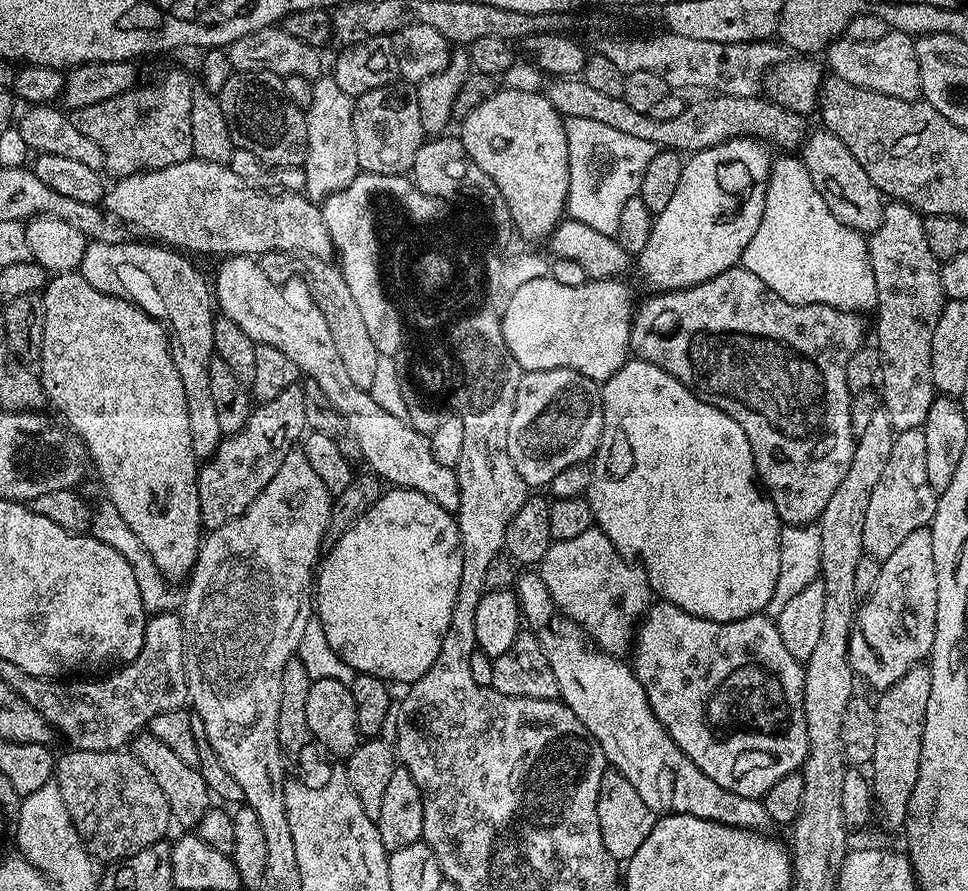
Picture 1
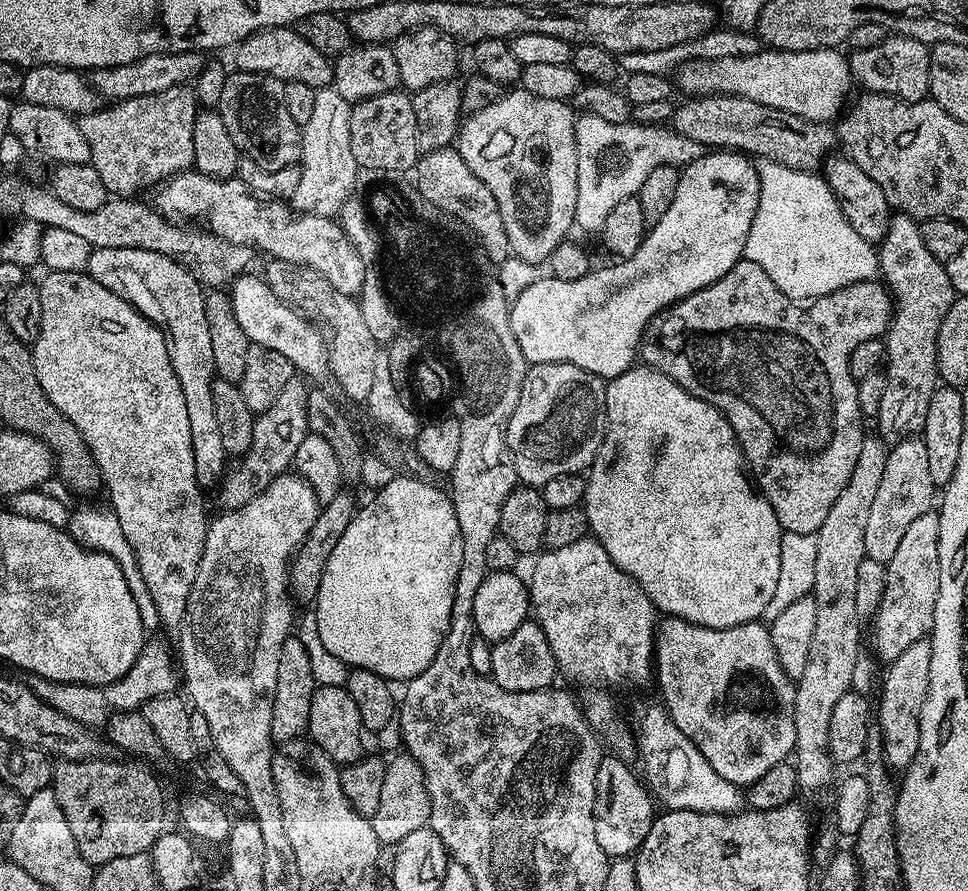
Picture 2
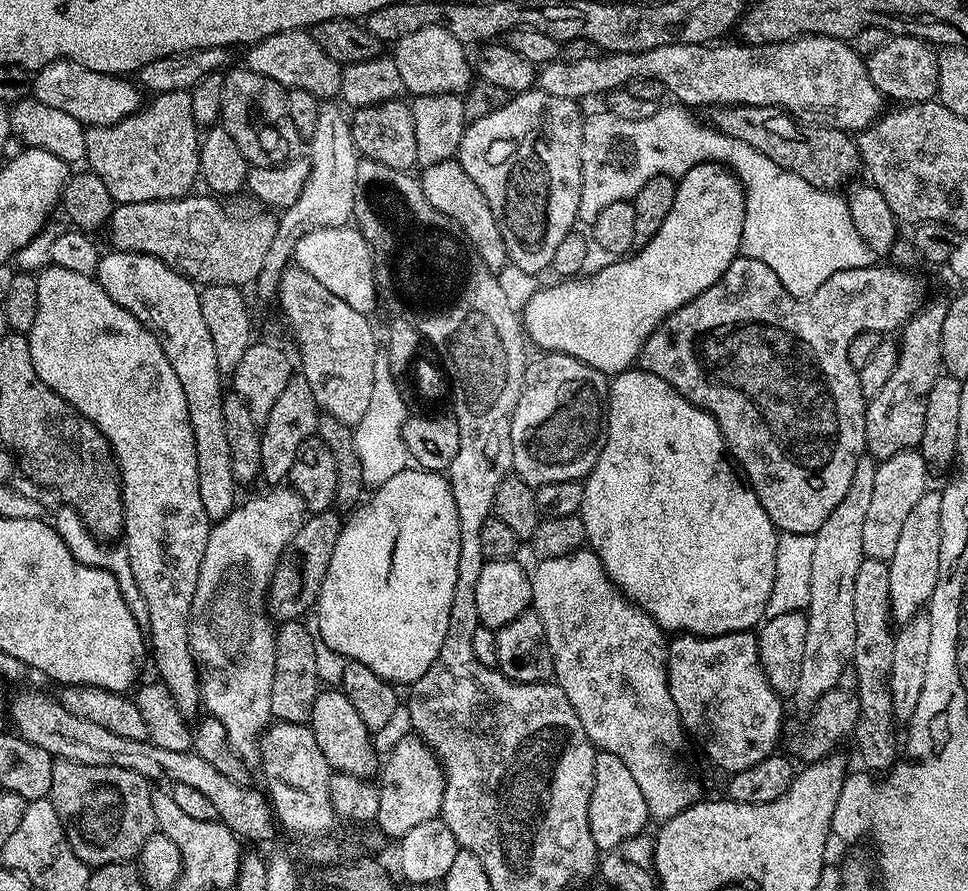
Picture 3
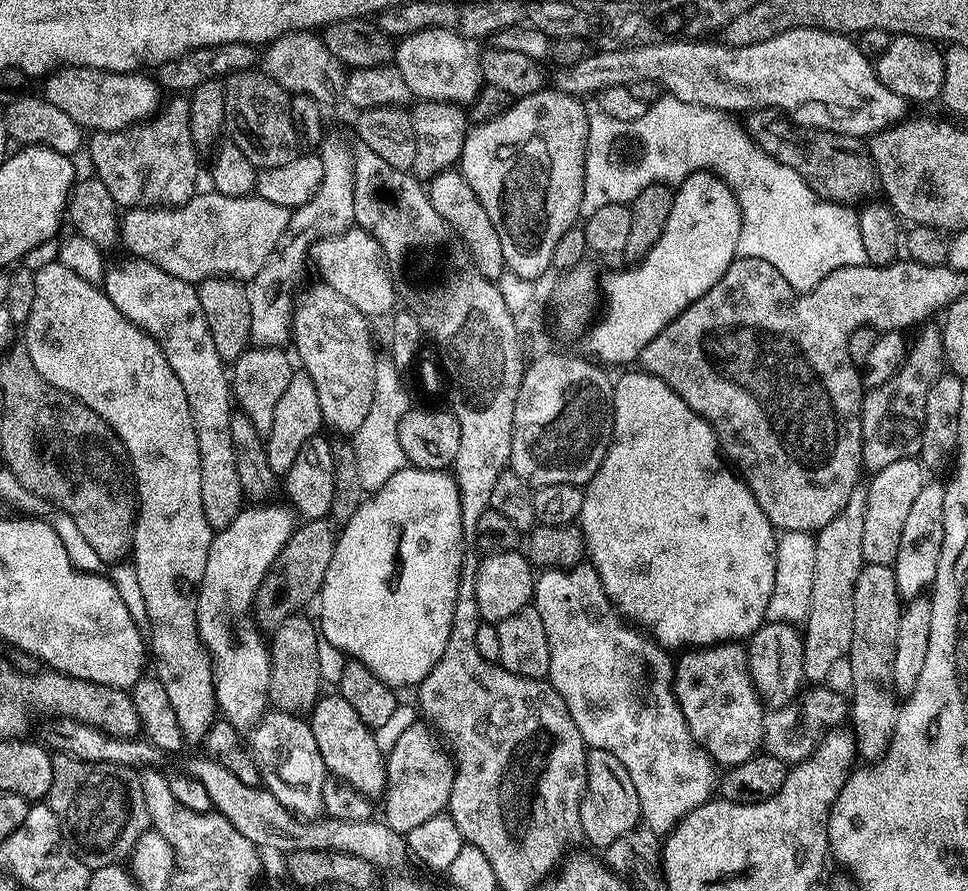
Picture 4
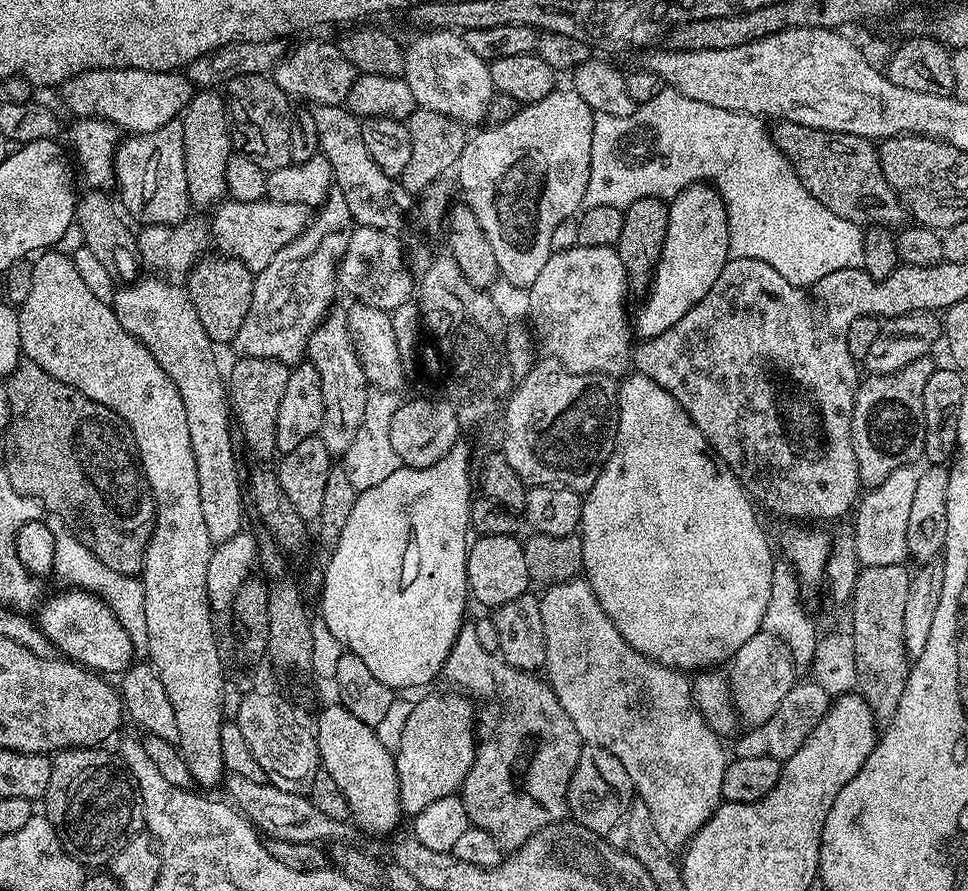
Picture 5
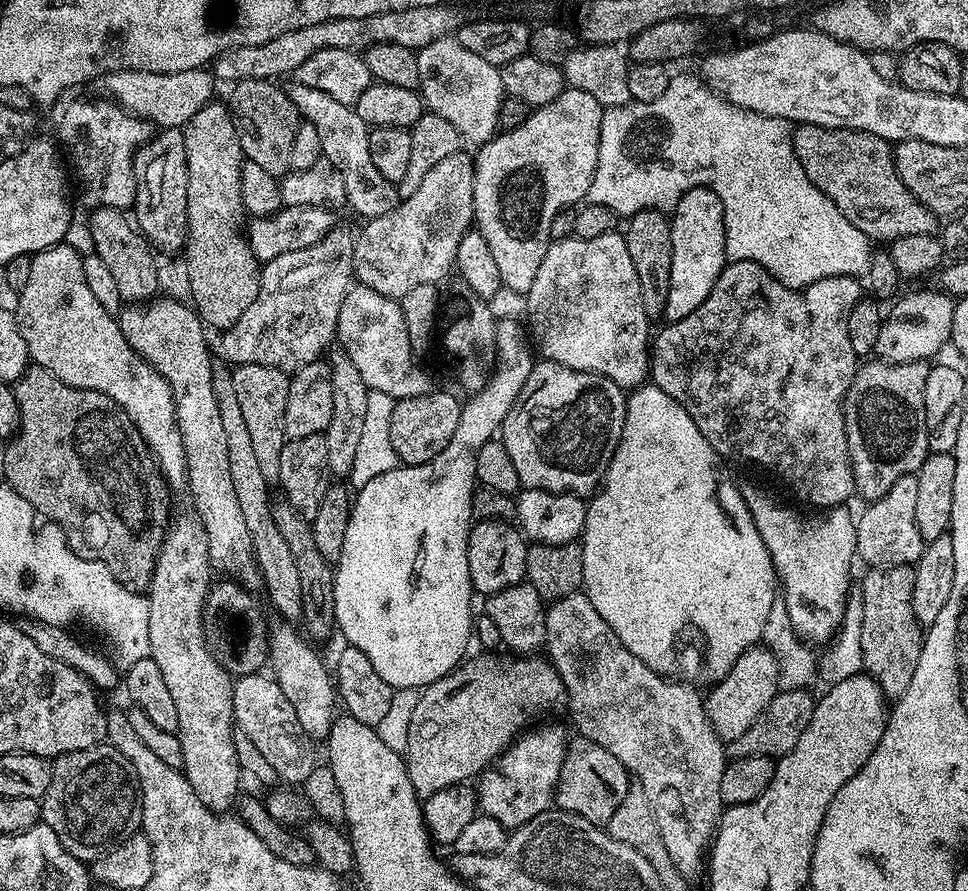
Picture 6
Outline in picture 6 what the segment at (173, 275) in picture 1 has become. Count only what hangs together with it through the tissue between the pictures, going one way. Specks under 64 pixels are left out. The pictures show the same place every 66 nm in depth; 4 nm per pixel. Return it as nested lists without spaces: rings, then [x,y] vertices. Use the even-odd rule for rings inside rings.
[[[152,298],[147,302],[125,303],[118,313],[120,329],[126,342],[130,342],[134,351],[139,352],[147,364],[154,366],[154,370],[158,370],[158,374],[162,374],[166,378],[166,382],[174,394],[176,421],[180,427],[180,433],[184,435],[184,449],[188,463],[186,488],[196,495],[194,512],[206,530],[208,557],[216,566],[225,564],[228,568],[240,568],[243,564],[251,565],[253,563],[252,543],[248,537],[242,509],[238,507],[238,497],[234,494],[234,486],[230,479],[230,461],[226,455],[226,433],[222,431],[222,417],[218,414],[218,402],[214,398],[214,382],[212,381],[214,357],[208,353],[208,340],[204,337],[206,325],[196,315],[195,307],[189,306],[187,303],[184,305],[180,300],[160,299]]]

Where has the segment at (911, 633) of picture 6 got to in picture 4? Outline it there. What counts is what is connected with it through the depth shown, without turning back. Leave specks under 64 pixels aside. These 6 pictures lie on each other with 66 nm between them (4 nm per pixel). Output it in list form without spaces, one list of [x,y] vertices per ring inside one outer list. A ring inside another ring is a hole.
[[[865,563],[858,574],[858,582],[854,582],[854,634],[846,657],[853,679],[850,693],[850,724],[856,737],[859,759],[864,762],[882,759],[890,746],[894,726],[898,722],[900,704],[894,686],[894,646],[898,642],[898,622],[901,611],[902,597],[896,585],[895,567]]]

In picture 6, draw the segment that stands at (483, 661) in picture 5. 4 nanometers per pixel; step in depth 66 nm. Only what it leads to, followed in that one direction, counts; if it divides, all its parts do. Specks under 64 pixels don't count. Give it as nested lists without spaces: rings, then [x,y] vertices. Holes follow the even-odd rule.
[[[544,724],[537,736],[525,738],[525,752],[520,756],[520,768],[508,768],[505,772],[481,772],[475,785],[479,811],[497,820],[506,830],[521,828],[526,822],[530,822],[530,818],[549,811],[554,804],[556,783],[560,777],[568,741],[569,737],[564,736],[558,725]]]

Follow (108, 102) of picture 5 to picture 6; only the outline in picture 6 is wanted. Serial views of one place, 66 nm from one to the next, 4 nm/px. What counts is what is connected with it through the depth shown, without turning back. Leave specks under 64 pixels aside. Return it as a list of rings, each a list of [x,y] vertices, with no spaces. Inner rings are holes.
[[[207,69],[176,71],[174,74],[154,74],[152,71],[116,71],[101,77],[98,87],[113,103],[129,115],[136,116],[160,128],[182,128],[211,101],[216,86],[213,75]]]

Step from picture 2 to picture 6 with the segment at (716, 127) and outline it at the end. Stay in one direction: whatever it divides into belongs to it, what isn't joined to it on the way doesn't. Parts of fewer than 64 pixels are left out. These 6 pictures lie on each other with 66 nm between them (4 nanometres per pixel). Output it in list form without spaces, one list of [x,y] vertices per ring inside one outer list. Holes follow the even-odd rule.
[[[796,124],[792,128],[792,145],[796,163],[806,170],[806,178],[810,178],[820,194],[828,197],[836,210],[846,214],[846,218],[868,237],[895,238],[937,231],[938,217],[906,190],[896,172],[894,148],[889,141],[852,128]]]

